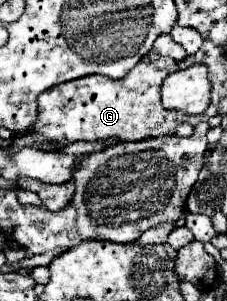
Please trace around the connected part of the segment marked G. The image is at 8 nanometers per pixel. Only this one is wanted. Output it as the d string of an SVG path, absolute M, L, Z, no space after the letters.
M160 57L156 61L140 59L132 71L122 79L106 79L104 75L78 77L68 83L60 83L40 93L38 97L38 119L32 125L34 131L42 133L44 139L66 145L76 141L95 142L116 139L118 141L142 141L148 137L172 135L178 125L190 123L198 125L206 121L206 115L188 117L176 115L174 111L164 111L160 103L160 83L162 79L176 71L180 61Z

